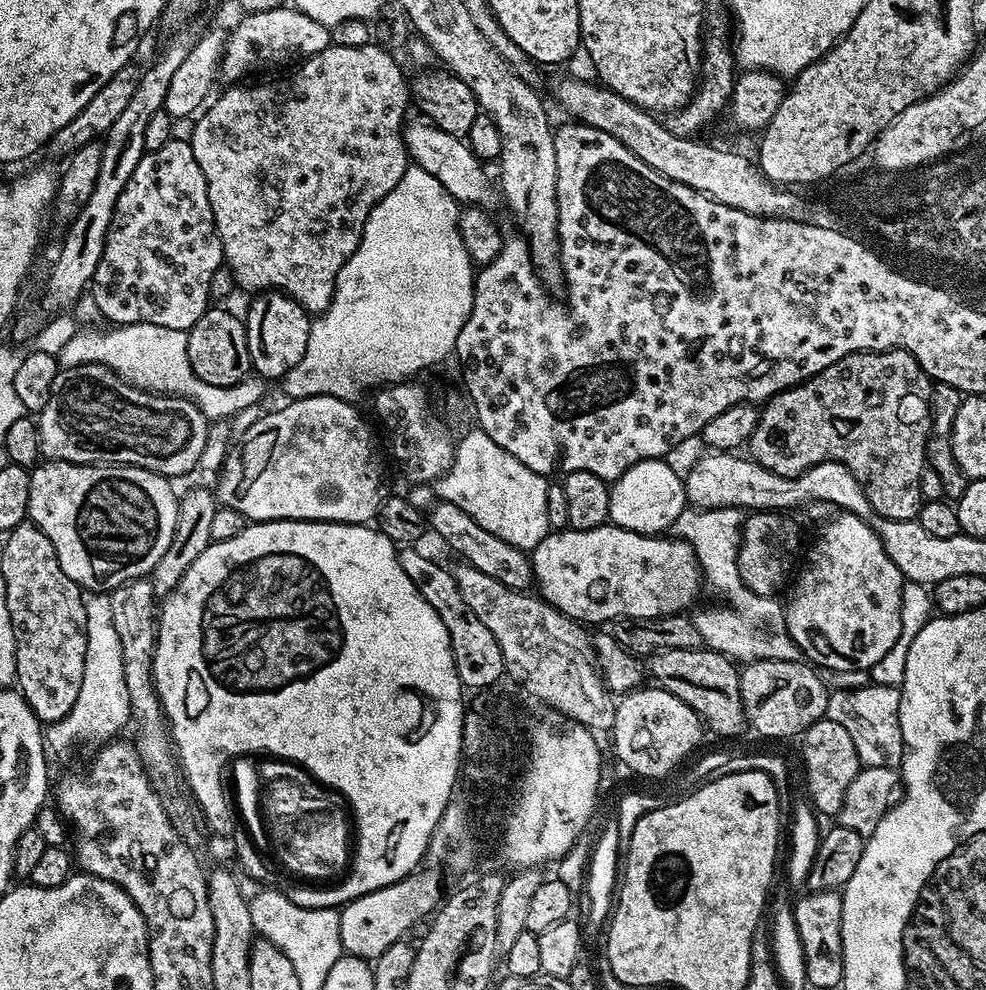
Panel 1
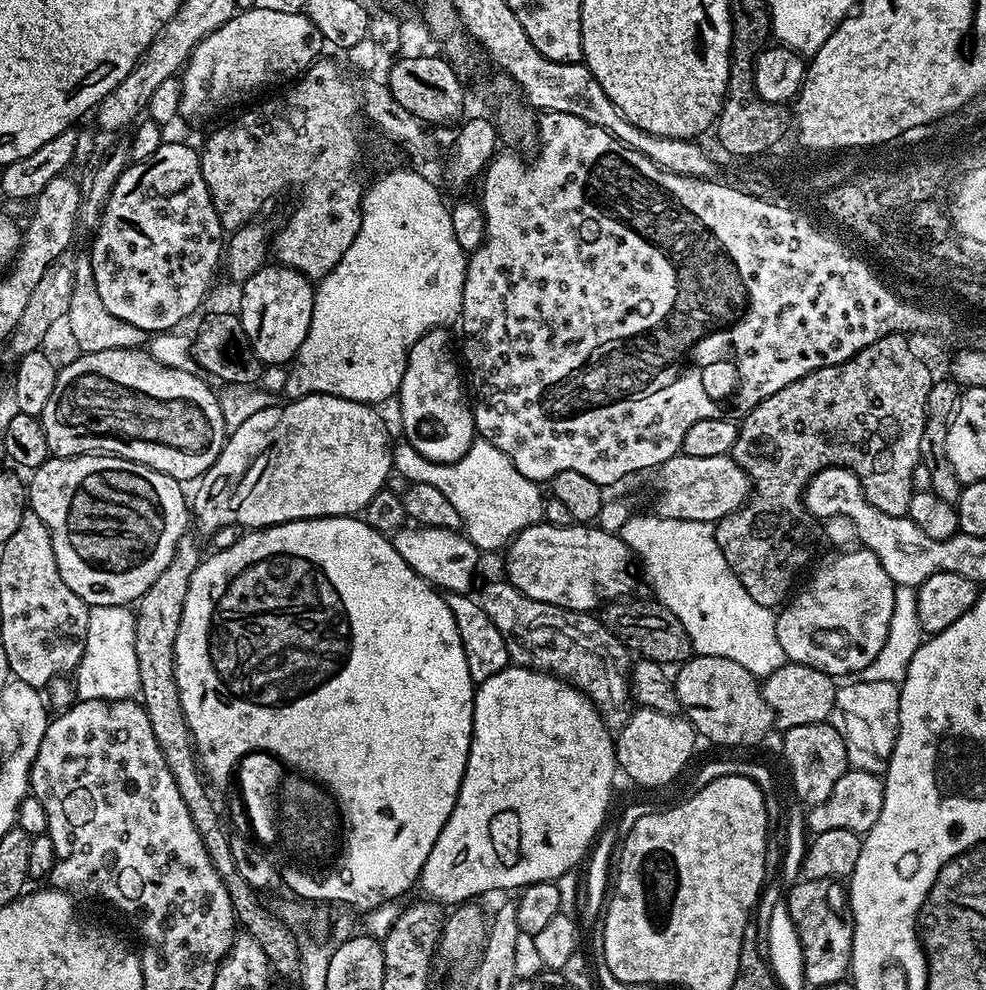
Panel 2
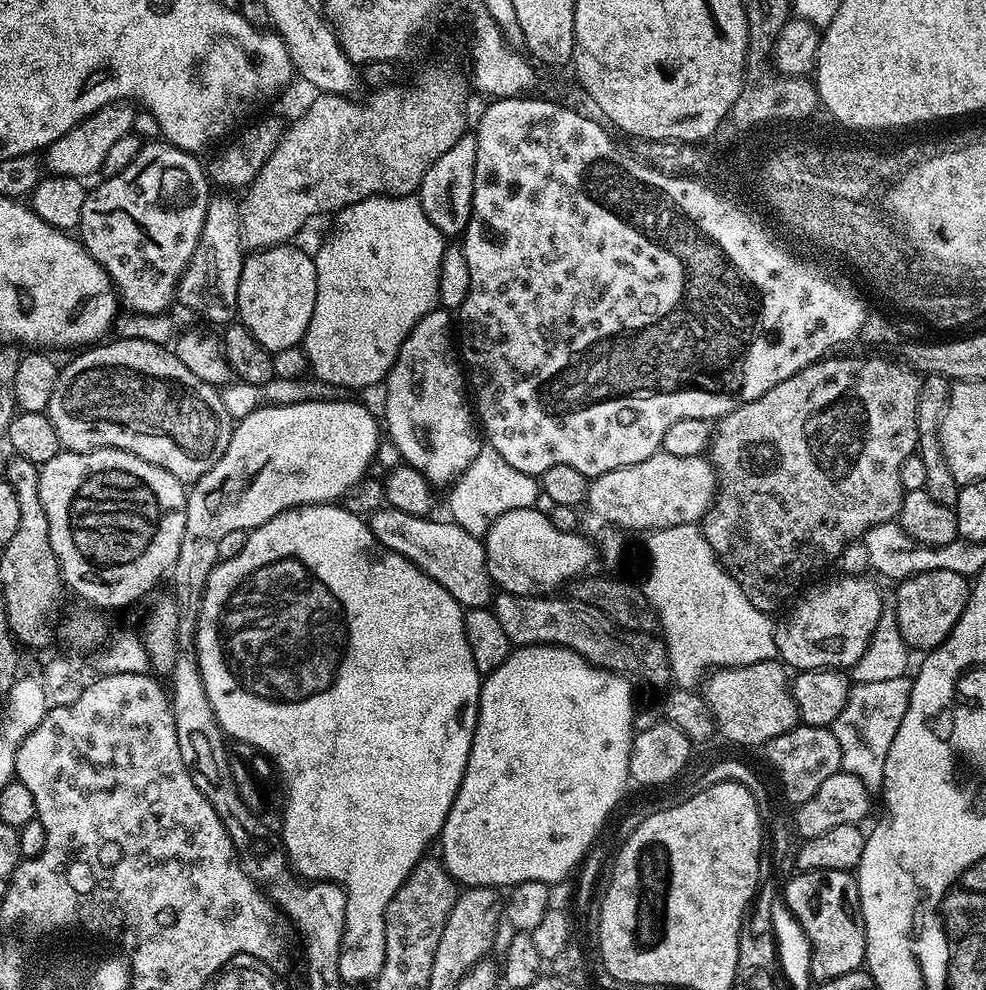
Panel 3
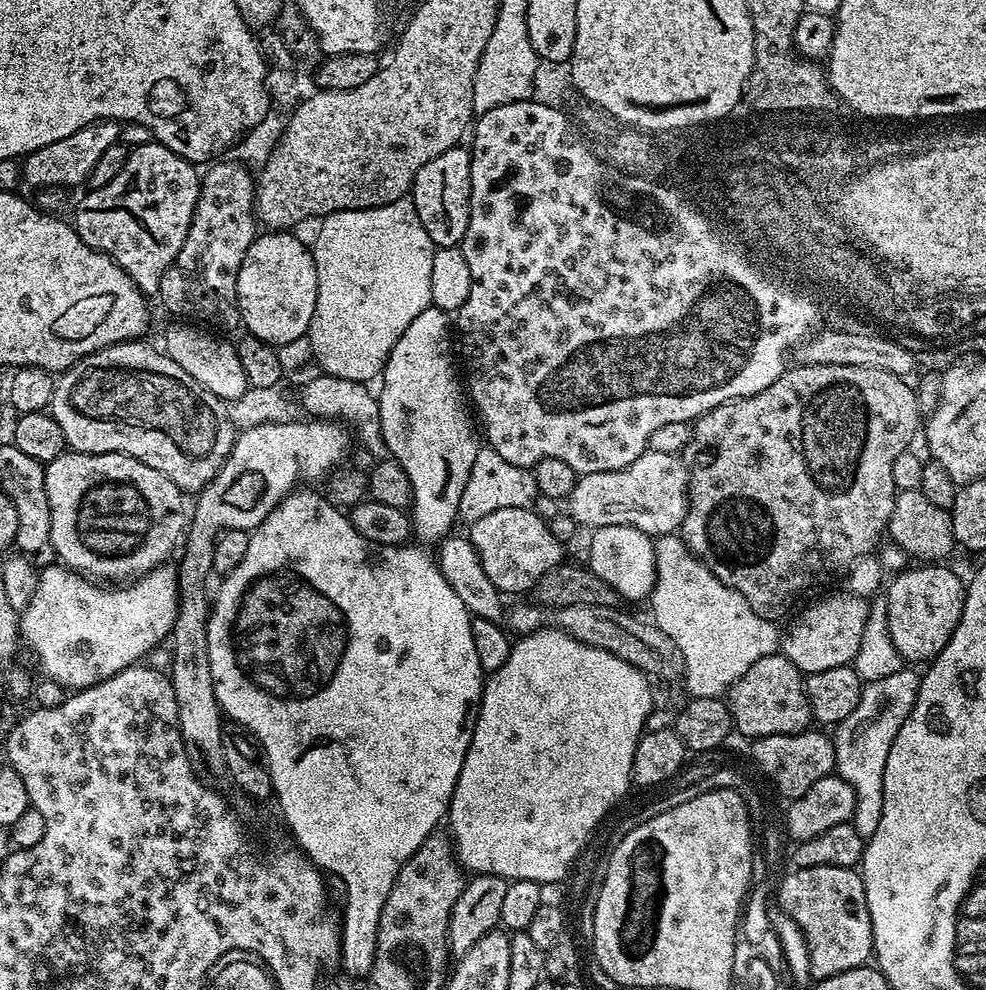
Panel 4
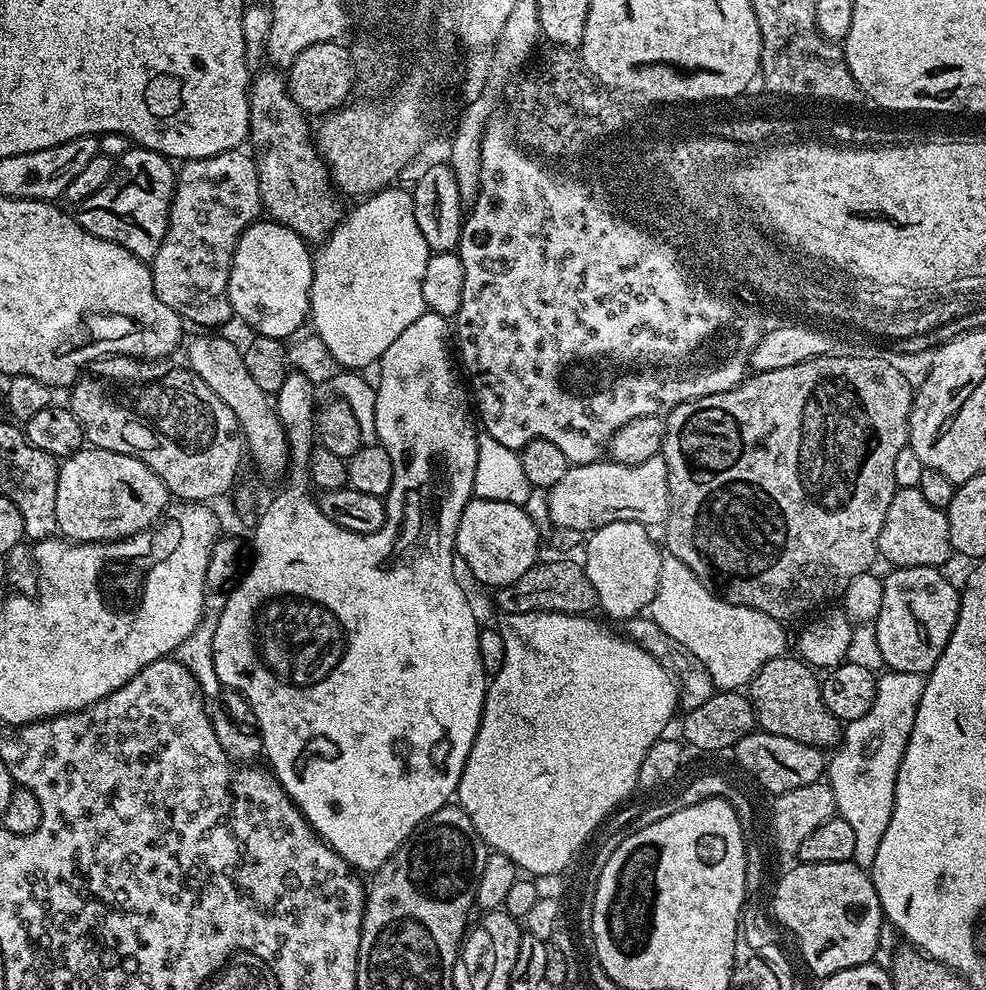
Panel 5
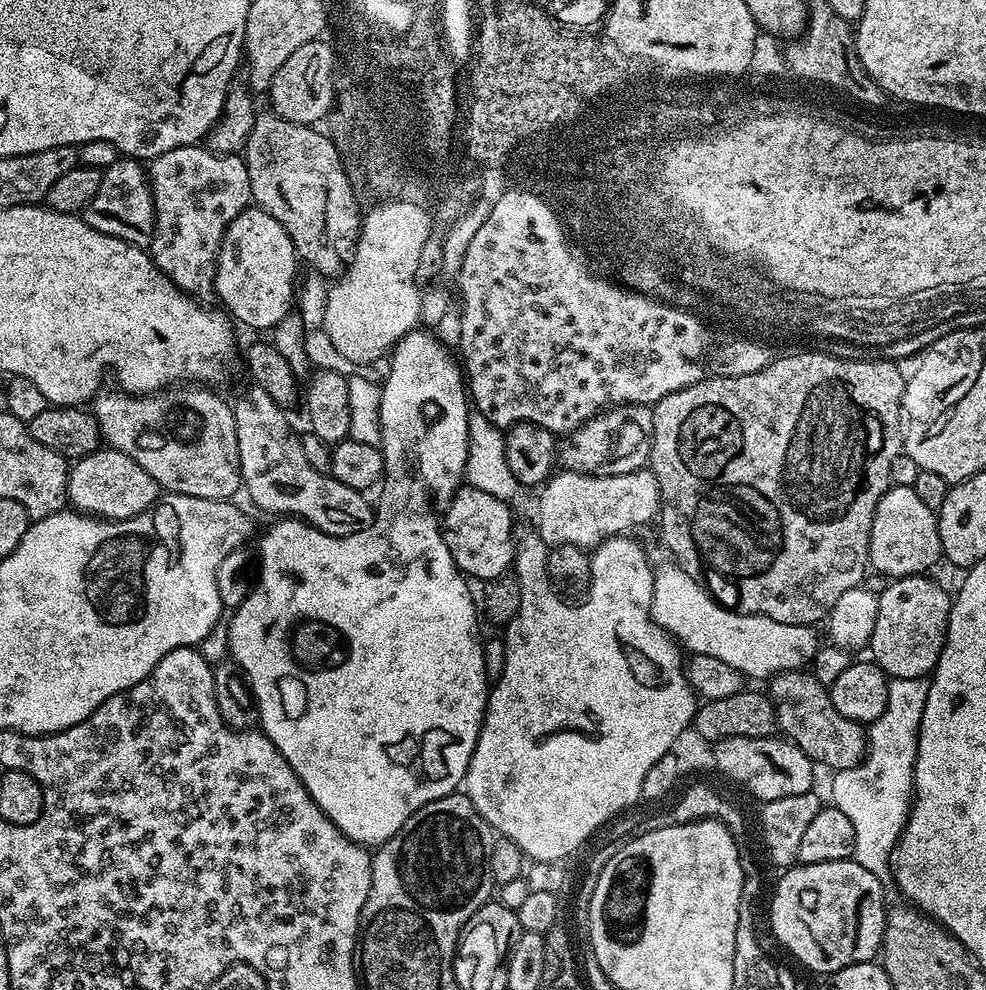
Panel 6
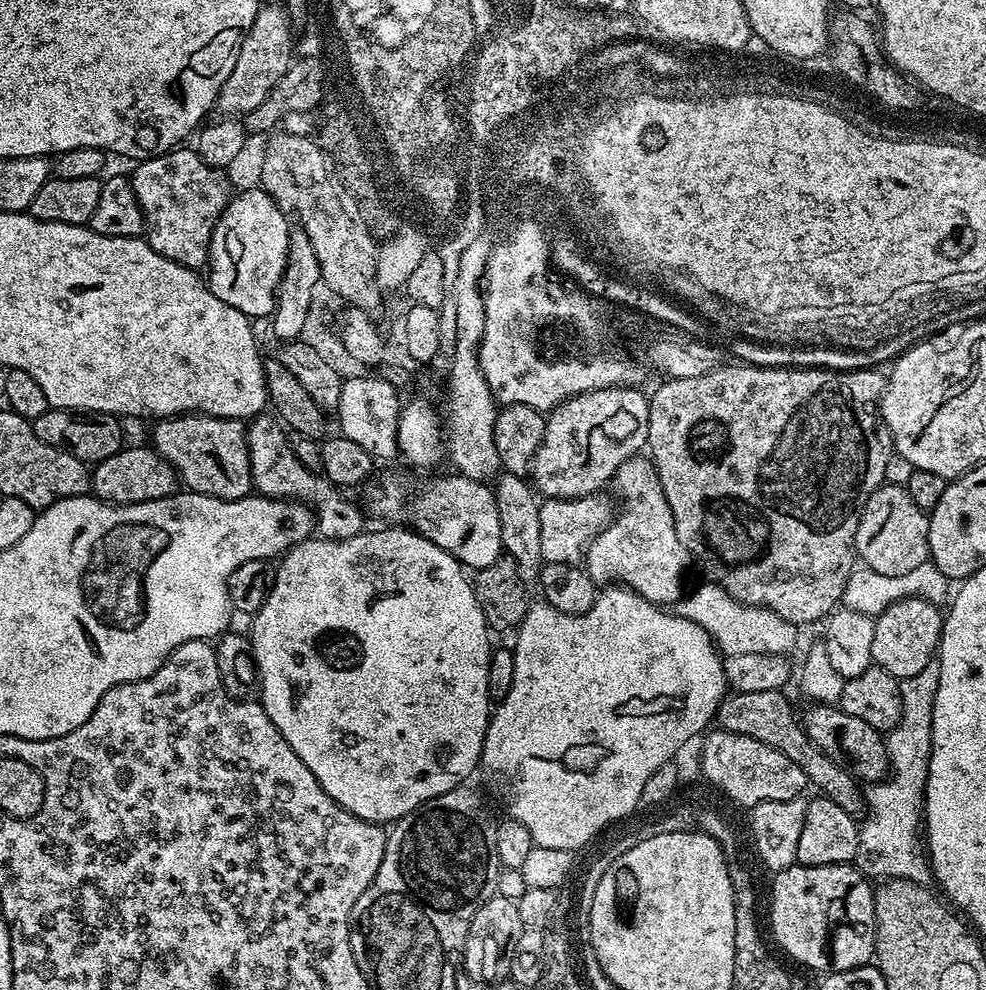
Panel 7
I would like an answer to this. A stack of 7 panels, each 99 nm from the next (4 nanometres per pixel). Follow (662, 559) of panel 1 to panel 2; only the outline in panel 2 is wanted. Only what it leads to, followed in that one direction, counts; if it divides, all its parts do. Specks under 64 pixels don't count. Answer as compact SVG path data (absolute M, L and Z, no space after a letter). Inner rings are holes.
M547 522L532 524L512 538L506 549L508 561L504 568L508 583L514 585L526 598L546 602L550 606L558 606L575 612L592 612L601 605L610 604L633 595L632 587L636 580L632 577L634 557L632 551L622 543L619 535L607 533L597 526L577 524L559 528Z

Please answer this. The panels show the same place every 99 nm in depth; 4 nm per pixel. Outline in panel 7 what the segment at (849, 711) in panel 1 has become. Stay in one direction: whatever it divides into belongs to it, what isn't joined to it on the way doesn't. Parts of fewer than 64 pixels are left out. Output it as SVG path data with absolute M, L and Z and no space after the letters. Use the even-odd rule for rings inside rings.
M933 662L900 681L900 717L886 736L890 771L885 779L869 783L863 789L868 817L858 824L860 841L854 864L869 878L909 880L923 888L933 887L934 877L918 833L922 828L924 787L932 753L934 694L938 694L939 673L939 663Z

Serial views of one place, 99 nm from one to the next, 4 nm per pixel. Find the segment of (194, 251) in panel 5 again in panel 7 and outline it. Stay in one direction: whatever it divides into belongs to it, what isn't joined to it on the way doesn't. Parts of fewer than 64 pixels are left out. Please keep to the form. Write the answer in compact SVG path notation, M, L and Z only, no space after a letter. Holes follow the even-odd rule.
M177 146L170 152L164 152L161 156L152 156L148 160L139 161L136 168L130 172L132 189L138 198L138 206L144 215L144 236L148 245L158 254L166 258L176 260L182 266L203 269L208 262L208 247L210 238L214 234L214 226L226 210L228 201L234 195L234 187L228 180L225 169L211 168L202 160L196 150L184 148L188 146Z

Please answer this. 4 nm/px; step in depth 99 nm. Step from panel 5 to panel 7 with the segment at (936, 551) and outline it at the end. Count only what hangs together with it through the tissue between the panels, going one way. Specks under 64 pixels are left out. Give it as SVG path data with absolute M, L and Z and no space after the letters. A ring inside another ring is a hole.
M898 484L880 485L860 509L856 531L856 555L863 567L882 575L908 574L930 560L928 555L929 513L914 506L907 487Z

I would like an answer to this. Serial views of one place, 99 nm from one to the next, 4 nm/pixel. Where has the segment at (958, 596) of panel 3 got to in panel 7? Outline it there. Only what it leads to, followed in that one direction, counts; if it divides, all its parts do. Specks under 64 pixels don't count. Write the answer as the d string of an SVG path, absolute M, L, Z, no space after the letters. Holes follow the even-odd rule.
M918 596L906 597L889 605L875 617L875 622L872 643L872 662L875 667L886 670L886 674L902 681L918 674L922 666L933 663L944 629L944 616L935 603Z

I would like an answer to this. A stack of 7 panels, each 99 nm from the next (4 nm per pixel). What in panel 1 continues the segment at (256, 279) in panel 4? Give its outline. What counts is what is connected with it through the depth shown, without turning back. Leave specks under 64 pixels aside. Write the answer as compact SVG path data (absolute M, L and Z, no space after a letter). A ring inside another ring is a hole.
M261 292L253 300L256 301L249 306L246 315L252 372L268 382L279 381L287 372L294 370L294 366L302 362L302 354L306 354L306 338L310 338L312 329L310 313L284 292Z

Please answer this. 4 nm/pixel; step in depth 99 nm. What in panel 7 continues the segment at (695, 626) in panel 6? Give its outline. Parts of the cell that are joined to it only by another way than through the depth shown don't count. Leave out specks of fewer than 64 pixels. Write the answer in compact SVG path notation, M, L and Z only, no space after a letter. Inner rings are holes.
M704 582L701 585L701 588L696 588L693 592L691 589L687 593L682 612L689 620L702 626L702 630L712 635L717 649L724 656L766 654L767 652L784 654L789 651L787 648L796 640L797 625L786 623L765 608L738 603L734 598L730 598L730 594L726 594L726 590L722 590L714 583Z

